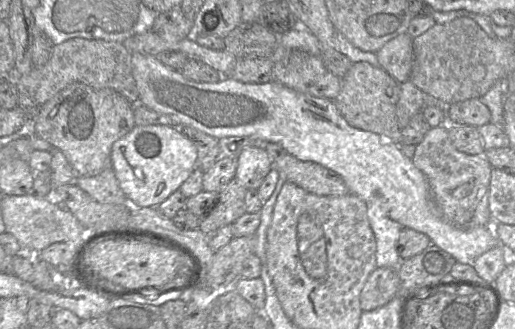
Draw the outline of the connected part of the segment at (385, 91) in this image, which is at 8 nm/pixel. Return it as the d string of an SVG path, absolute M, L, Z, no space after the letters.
M367 62L352 63L341 81L341 90L334 103L347 123L353 128L381 135L402 145L401 129L396 115L399 83L382 68Z

